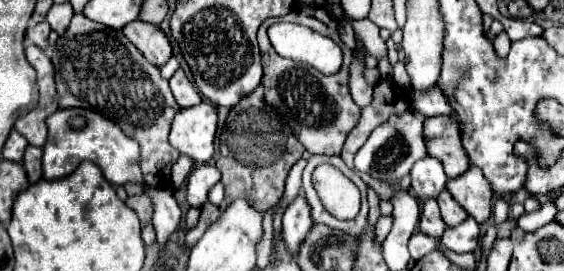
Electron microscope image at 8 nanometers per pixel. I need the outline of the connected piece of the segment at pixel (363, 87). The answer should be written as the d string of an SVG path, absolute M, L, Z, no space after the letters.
M356 46L352 54L352 64L350 64L350 76L348 76L348 86L350 86L350 96L358 106L368 106L372 102L372 92L374 88L366 82L364 78L364 48Z

